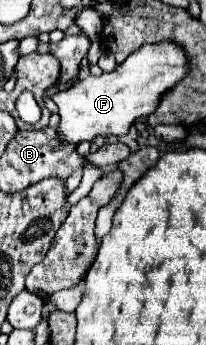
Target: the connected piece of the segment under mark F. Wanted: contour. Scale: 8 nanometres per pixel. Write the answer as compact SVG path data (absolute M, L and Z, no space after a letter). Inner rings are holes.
M165 41L157 45L143 45L137 53L129 55L129 59L113 73L79 79L73 87L51 97L61 117L57 139L61 143L81 143L92 142L99 135L127 135L129 127L137 119L147 117L157 109L161 95L177 81L181 81L181 77L185 77L185 69L185 51L177 49L177 45L173 45L171 41Z

